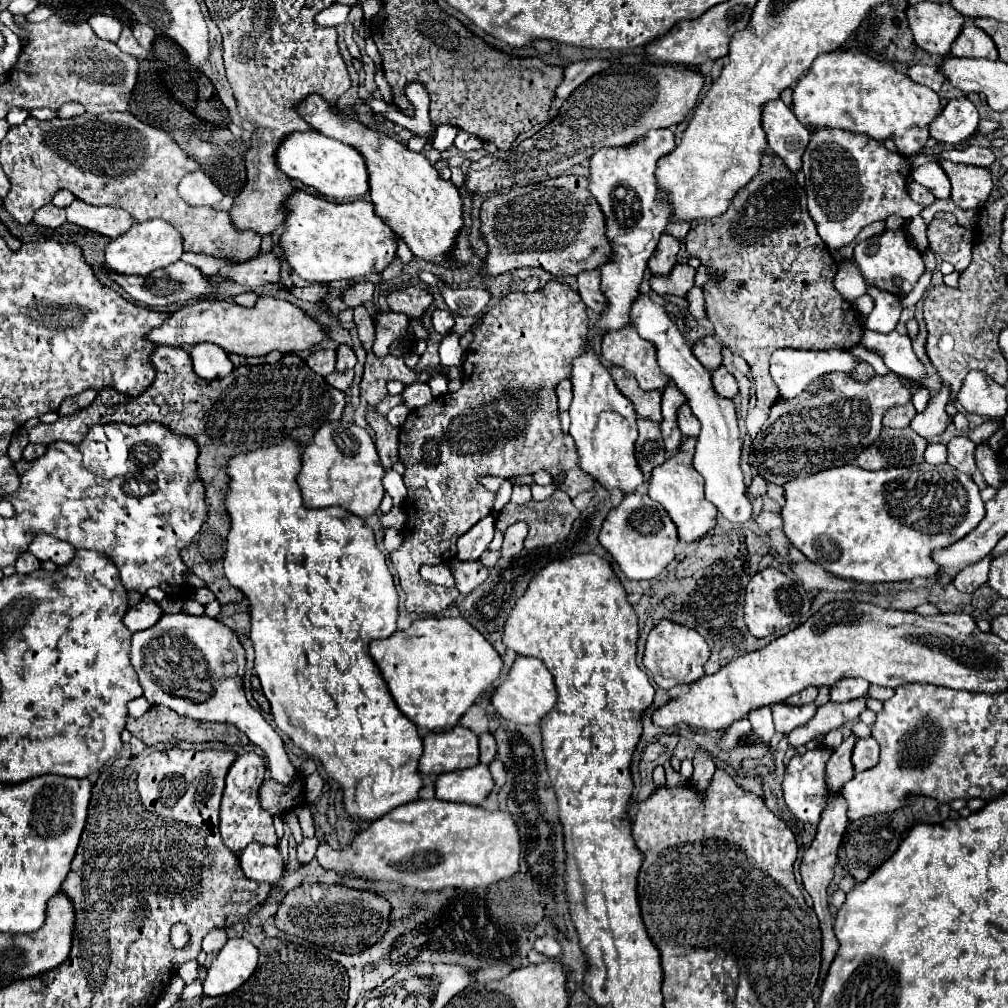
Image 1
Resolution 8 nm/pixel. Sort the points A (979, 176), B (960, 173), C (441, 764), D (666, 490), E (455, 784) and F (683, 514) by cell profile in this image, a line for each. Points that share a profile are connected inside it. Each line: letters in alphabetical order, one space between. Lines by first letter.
A B
C
D F
E

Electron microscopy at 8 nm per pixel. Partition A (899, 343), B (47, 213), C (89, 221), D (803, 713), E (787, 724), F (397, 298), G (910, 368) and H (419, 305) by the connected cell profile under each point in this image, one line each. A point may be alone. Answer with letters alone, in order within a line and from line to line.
A G
B
C
D E
F H

